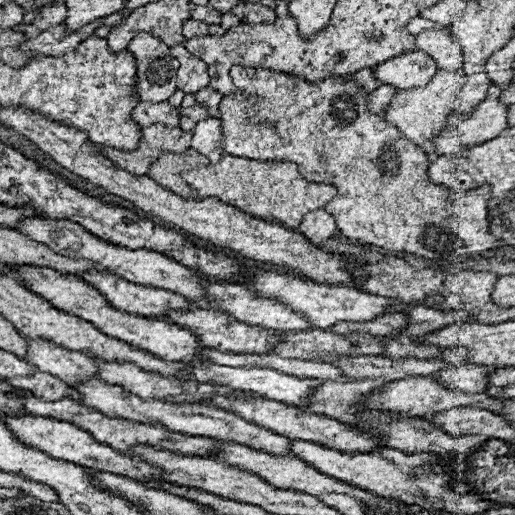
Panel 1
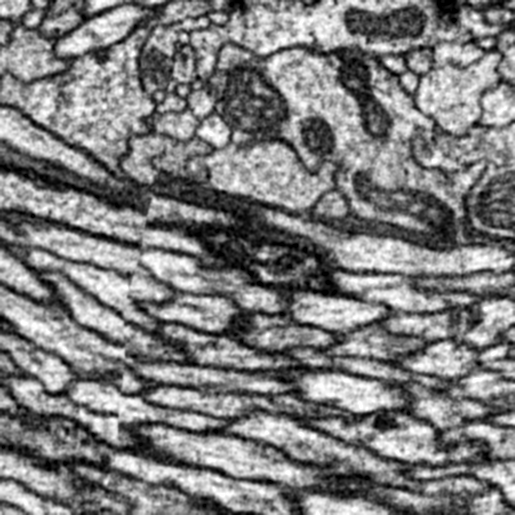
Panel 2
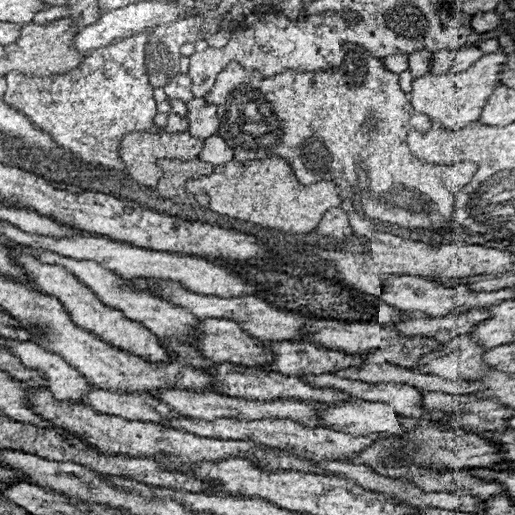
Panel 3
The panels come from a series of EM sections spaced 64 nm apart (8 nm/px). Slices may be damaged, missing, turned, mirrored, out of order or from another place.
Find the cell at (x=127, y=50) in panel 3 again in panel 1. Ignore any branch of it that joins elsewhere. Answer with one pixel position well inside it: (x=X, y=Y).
(x=90, y=90)

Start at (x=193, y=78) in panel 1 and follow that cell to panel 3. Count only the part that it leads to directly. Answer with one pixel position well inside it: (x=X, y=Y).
(x=181, y=88)

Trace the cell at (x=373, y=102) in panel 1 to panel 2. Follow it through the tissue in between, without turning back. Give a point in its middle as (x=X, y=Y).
(x=409, y=81)

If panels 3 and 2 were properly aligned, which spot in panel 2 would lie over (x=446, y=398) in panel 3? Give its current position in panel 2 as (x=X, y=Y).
(x=450, y=398)

